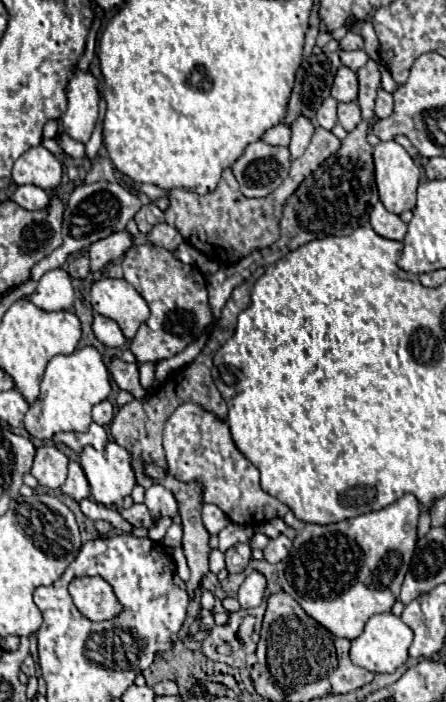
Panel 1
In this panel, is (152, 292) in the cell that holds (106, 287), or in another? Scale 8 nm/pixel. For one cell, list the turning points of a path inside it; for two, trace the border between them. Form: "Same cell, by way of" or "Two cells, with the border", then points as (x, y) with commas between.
Two cells, with the border (122, 279), (129, 282), (145, 298), (150, 308), (149, 319), (141, 324), (135, 337), (130, 341)

